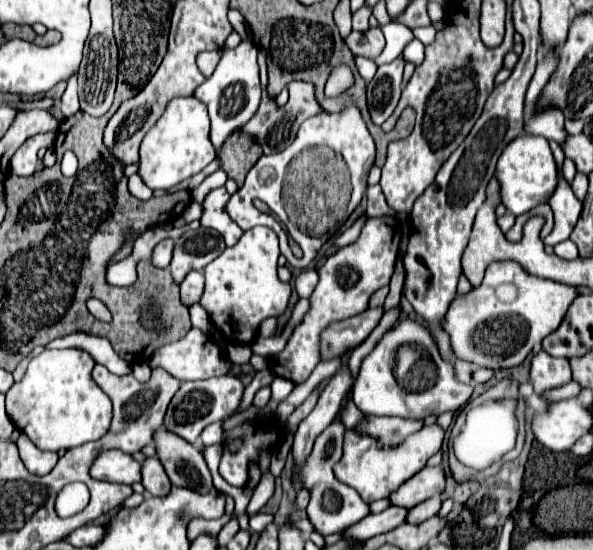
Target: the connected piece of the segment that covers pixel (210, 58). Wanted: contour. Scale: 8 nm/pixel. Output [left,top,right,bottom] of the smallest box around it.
[197,51,223,77]

